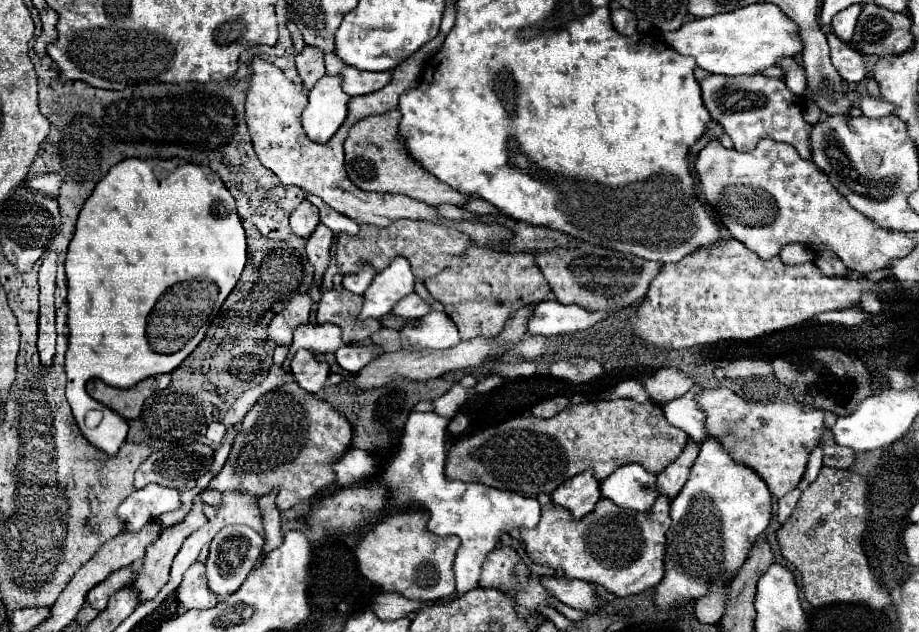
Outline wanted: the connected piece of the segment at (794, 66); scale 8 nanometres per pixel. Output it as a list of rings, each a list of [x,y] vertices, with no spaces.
[[[788,58],[788,62],[780,64],[784,68],[784,82],[786,86],[796,94],[796,96],[804,96],[804,88],[806,88],[806,76],[804,70],[798,66],[798,62],[794,58]]]

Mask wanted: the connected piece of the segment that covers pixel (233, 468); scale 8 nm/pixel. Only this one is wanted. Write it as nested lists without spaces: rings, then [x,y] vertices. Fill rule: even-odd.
[[[296,382],[284,384],[264,394],[246,414],[242,432],[236,436],[230,456],[224,468],[212,478],[210,488],[220,492],[240,490],[252,498],[278,490],[278,510],[290,510],[334,482],[336,474],[332,464],[336,456],[348,450],[350,436],[352,428],[348,420],[332,406],[300,390]]]

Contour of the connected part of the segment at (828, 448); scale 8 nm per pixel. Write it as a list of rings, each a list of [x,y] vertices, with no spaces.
[[[826,428],[824,430],[824,438],[822,438],[822,446],[824,446],[824,466],[832,466],[832,468],[842,468],[848,470],[854,462],[854,452],[846,450],[842,446],[836,446],[832,442],[832,432]]]

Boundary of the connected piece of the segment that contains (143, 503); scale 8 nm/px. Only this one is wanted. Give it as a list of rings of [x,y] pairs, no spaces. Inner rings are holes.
[[[148,484],[140,490],[134,490],[116,510],[116,516],[124,522],[126,530],[140,532],[144,524],[156,520],[164,512],[180,508],[180,492],[156,484]]]

